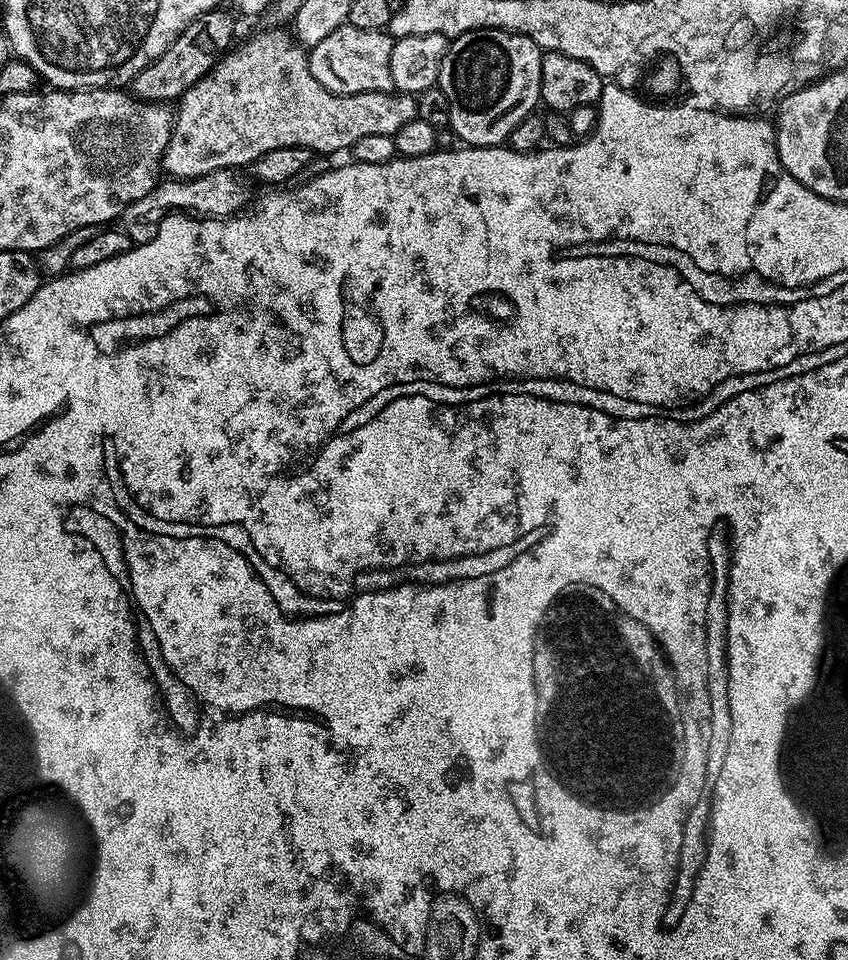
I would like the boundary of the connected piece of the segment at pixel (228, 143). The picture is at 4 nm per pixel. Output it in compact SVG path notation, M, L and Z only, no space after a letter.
M283 27L264 28L259 30L240 49L229 51L223 58L217 60L216 64L203 78L201 78L192 88L187 88L183 96L178 101L178 107L174 112L172 121L172 137L164 151L164 159L162 168L169 177L177 180L192 180L195 176L202 174L210 174L219 168L230 168L240 170L240 167L251 166L258 158L262 158L262 154L270 154L270 150L278 150L282 146L304 147L312 149L313 153L320 152L340 152L343 150L351 150L360 138L369 137L370 134L395 136L397 130L404 126L406 122L417 119L416 99L412 94L393 94L392 92L367 92L366 94L333 94L330 90L326 90L326 86L322 86L322 82L318 82L318 78L314 78L314 74L310 74L310 66L305 49L297 44L295 39Z

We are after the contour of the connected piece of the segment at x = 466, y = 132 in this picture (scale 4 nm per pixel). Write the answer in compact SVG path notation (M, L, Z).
M479 28L449 39L448 49L440 63L438 87L449 102L447 127L457 136L457 141L473 148L494 148L503 145L508 135L522 122L533 115L541 103L542 49L522 34L507 32L501 28Z

